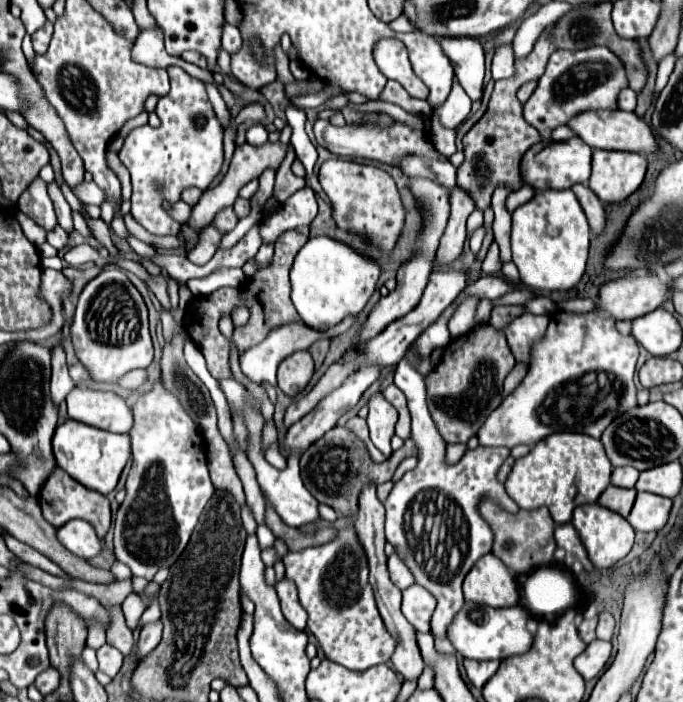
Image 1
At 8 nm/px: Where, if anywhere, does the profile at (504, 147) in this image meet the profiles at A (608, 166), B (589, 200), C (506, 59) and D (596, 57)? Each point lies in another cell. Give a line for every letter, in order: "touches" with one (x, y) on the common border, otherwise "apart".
A: apart
B: apart
C: touches (509, 78)
D: touches (530, 124)

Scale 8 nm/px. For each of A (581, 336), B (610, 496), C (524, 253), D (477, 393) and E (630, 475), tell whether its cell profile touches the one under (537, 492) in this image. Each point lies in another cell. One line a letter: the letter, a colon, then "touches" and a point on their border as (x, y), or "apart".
A: touches (567, 431)
B: touches (602, 491)
C: apart
D: apart
E: touches (610, 475)

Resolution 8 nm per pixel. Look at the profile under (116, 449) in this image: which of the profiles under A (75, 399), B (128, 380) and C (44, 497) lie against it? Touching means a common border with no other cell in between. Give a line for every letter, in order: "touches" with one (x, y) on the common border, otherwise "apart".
A: touches (97, 426)
B: apart
C: touches (80, 482)

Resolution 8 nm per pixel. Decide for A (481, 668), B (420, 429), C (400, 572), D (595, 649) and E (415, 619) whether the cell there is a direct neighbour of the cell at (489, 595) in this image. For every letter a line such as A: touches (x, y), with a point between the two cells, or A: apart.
A: apart
B: touches (468, 573)
C: apart
D: apart
E: apart

